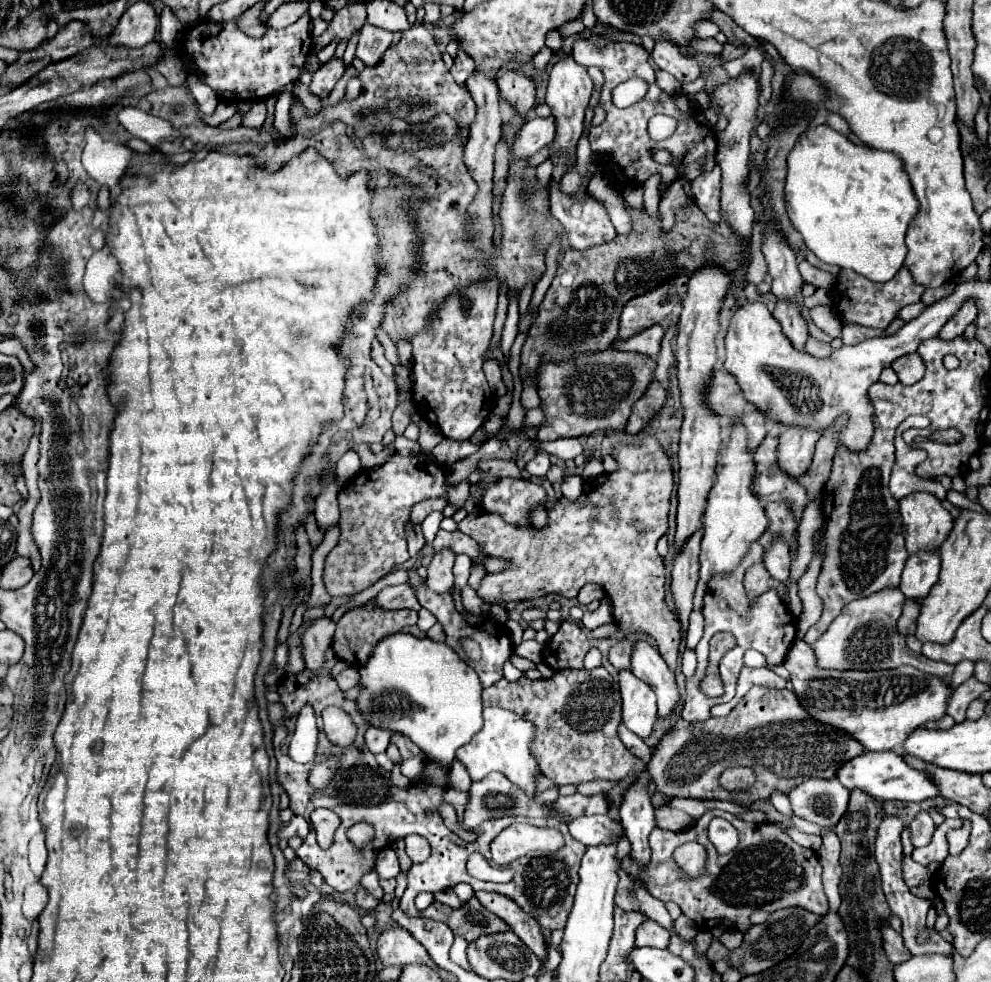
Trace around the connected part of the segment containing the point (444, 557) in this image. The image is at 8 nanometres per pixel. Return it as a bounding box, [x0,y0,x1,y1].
[427,549,455,593]

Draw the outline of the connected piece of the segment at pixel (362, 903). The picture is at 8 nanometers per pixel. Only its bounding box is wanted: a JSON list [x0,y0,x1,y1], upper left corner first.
[355,887,379,911]

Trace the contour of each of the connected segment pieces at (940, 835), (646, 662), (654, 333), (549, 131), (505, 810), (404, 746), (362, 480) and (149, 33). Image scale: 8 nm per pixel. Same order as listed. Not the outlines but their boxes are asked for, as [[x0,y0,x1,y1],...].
[[913,819,961,865],[631,641,681,719],[611,325,665,357],[511,117,553,159],[463,773,549,829],[391,735,419,759],[325,453,469,597],[109,3,157,47]]

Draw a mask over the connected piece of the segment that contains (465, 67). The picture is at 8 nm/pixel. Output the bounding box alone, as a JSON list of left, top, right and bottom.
[451,55,475,87]

